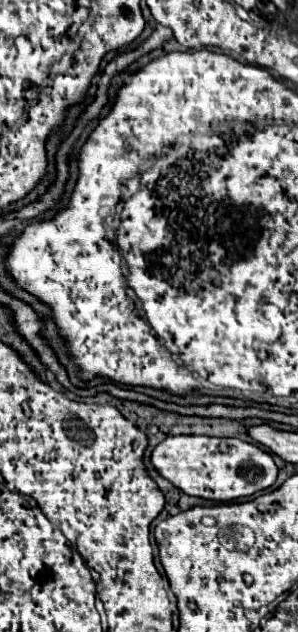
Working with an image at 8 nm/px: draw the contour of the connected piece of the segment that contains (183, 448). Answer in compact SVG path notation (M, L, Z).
M194 434L166 436L152 450L150 460L154 468L182 492L216 502L230 502L236 498L252 496L272 486L278 476L278 466L266 450L238 438L214 438Z

